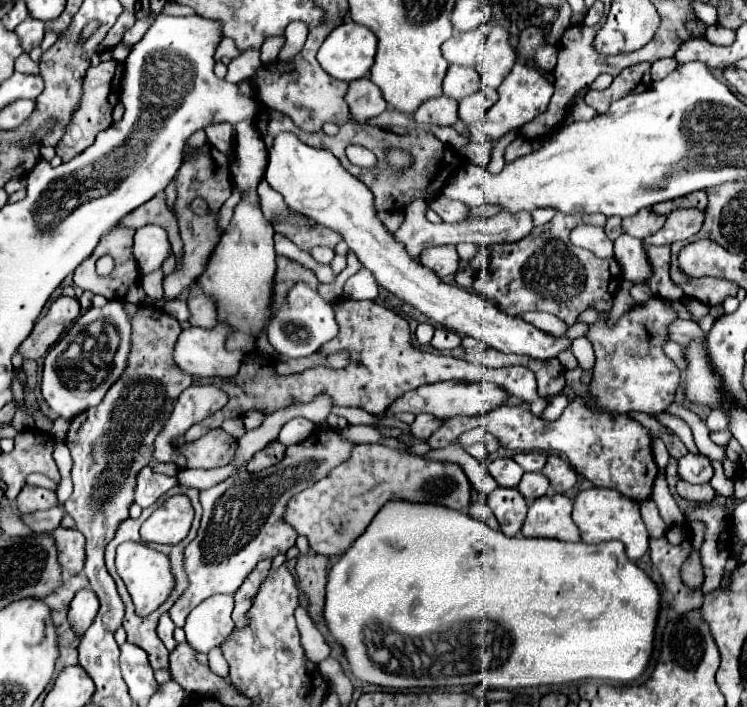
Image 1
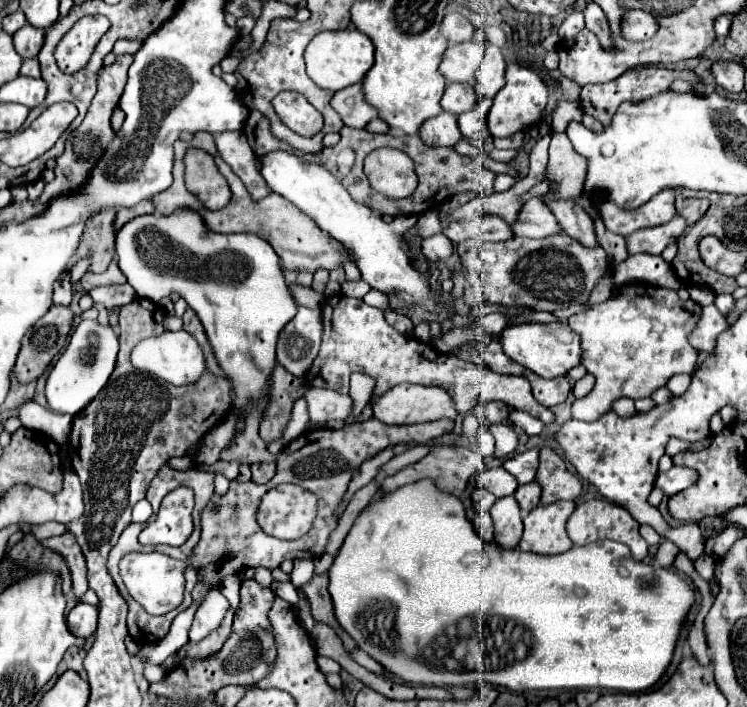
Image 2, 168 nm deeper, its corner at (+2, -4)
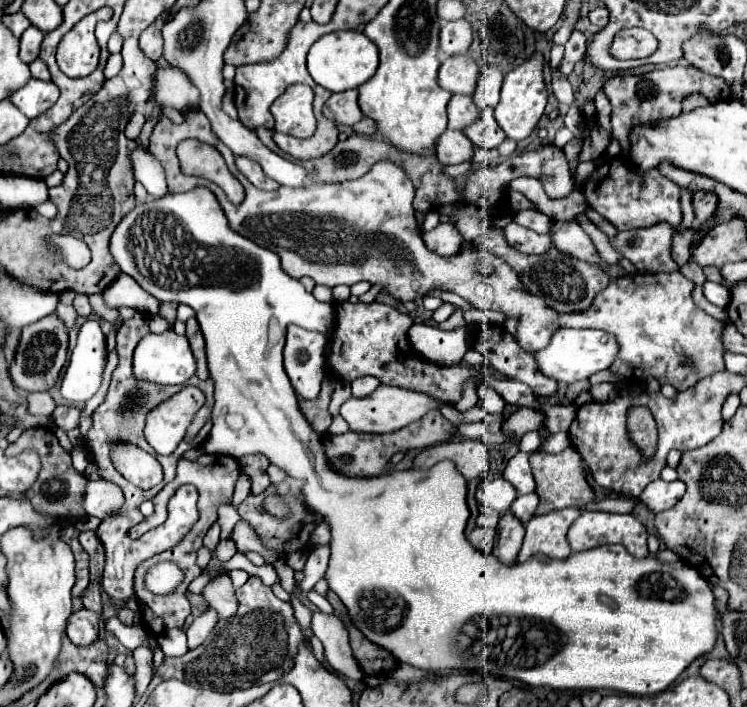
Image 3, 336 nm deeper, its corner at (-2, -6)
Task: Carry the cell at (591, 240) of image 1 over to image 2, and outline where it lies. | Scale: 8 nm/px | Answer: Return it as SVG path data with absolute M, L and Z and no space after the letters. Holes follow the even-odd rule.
M563 199L549 201L547 207L557 217L557 221L561 223L561 227L565 229L565 233L569 237L581 241L585 247L597 245L595 231L593 231L593 219L583 209L579 209L575 199L571 199L571 201L563 201Z

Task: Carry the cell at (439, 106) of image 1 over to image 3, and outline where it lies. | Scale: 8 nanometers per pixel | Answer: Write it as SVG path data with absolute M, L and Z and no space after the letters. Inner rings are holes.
M447 129L435 143L435 153L443 165L457 165L473 159L473 143L463 131Z

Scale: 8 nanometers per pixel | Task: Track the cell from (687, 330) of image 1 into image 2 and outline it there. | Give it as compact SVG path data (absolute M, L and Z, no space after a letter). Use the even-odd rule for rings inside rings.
M715 305L703 307L703 317L701 317L697 329L691 333L689 341L691 341L691 345L697 351L713 353L715 351L715 345L717 345L719 333L723 333L727 327L729 325L727 325L723 313Z

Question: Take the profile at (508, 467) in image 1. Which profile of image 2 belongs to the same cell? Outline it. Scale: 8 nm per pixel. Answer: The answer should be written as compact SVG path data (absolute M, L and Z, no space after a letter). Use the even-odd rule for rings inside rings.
M503 467L487 469L485 473L481 473L477 485L479 485L481 489L487 489L489 493L493 493L497 499L499 499L499 497L513 495L515 489L519 487L517 479L515 479L511 473L507 473Z

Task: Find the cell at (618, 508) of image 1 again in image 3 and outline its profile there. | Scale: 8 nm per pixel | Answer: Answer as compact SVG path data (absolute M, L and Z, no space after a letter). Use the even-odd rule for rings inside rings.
M583 511L573 525L569 527L569 545L573 553L593 549L597 545L609 545L609 543L621 543L627 547L627 551L633 557L647 557L647 531L641 521L637 521L633 515L621 515L621 513L603 513L603 511Z

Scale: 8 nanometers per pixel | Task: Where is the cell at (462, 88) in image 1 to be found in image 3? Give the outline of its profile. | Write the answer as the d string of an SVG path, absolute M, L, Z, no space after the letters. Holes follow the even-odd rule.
M453 95L447 105L449 129L463 129L479 117L479 107L475 107L473 95Z

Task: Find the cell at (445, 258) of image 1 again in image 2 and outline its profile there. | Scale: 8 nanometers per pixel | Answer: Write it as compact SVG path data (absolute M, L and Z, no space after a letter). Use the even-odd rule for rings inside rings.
M437 233L433 237L427 237L423 239L423 255L435 263L435 261L445 261L449 259L453 253L453 243L443 235L443 233Z

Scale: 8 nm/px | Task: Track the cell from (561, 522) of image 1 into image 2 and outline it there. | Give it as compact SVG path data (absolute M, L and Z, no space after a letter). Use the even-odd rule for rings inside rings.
M559 501L547 507L535 507L525 519L525 531L519 541L521 551L539 555L557 555L573 547L565 531L565 521L573 513L573 501Z

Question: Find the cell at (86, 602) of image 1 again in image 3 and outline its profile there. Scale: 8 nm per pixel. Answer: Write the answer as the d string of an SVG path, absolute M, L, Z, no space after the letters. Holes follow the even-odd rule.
M89 609L75 611L67 625L67 637L75 645L81 645L81 647L91 645L99 637L99 621L101 621L101 615L95 611L89 611Z

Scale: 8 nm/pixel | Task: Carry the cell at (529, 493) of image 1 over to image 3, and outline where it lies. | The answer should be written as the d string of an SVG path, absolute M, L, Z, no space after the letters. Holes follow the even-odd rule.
M527 493L527 495L519 495L519 497L513 501L511 511L513 511L523 523L527 523L527 521L535 515L537 505L539 505L537 493Z

